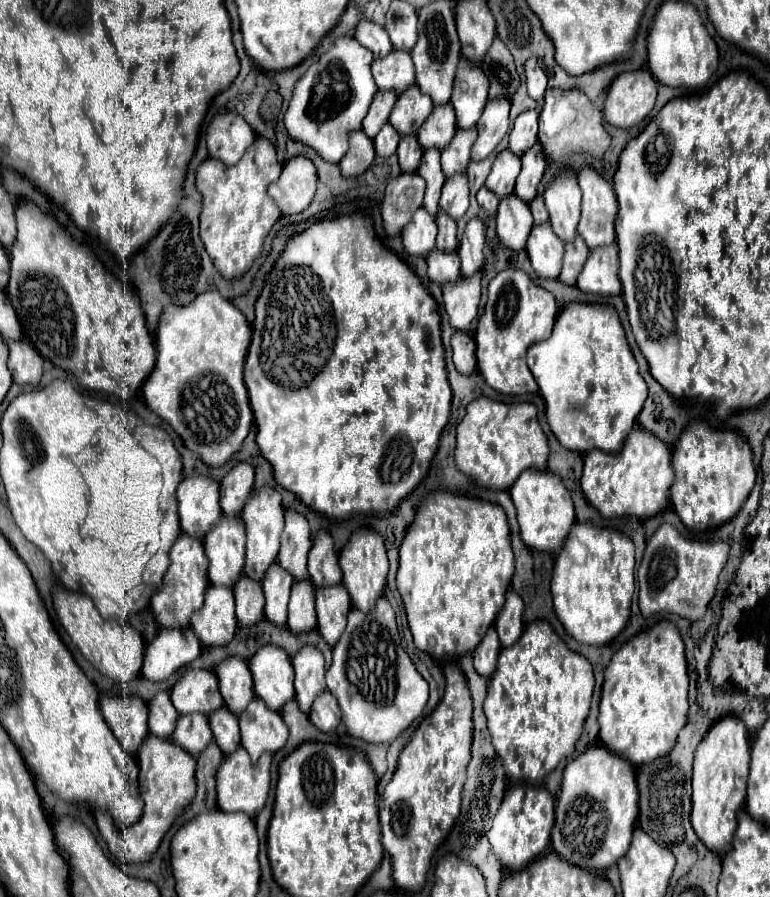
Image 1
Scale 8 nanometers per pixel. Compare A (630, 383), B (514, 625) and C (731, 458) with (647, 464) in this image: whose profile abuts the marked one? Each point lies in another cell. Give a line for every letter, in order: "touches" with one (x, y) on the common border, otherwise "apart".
A: touches (611, 451)
B: apart
C: touches (672, 481)

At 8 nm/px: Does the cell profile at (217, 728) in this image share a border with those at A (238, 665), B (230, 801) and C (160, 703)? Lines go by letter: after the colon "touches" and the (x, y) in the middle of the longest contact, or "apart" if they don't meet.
A: touches (230, 710)
B: touches (233, 751)
C: apart

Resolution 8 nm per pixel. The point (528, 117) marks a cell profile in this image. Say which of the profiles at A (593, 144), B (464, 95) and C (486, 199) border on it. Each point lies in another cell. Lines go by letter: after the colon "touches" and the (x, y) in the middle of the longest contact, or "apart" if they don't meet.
A: touches (538, 125)
B: apart
C: apart

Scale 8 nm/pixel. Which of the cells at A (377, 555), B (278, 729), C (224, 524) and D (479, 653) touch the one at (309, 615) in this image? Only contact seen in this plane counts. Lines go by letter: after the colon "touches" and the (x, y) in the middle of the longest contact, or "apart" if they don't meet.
A: apart
B: apart
C: apart
D: apart

